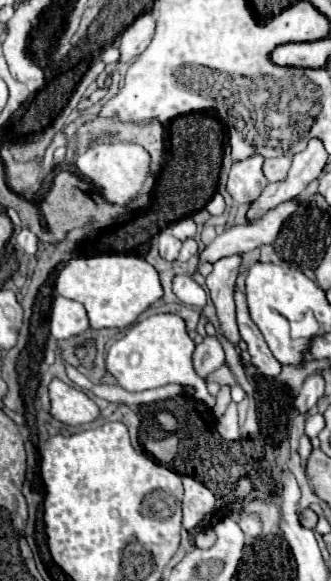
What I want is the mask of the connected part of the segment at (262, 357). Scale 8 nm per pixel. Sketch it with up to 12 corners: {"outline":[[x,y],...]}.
{"outline":[[235,291],[237,325],[253,365],[267,377],[281,375],[261,331],[251,321],[245,295]]}

